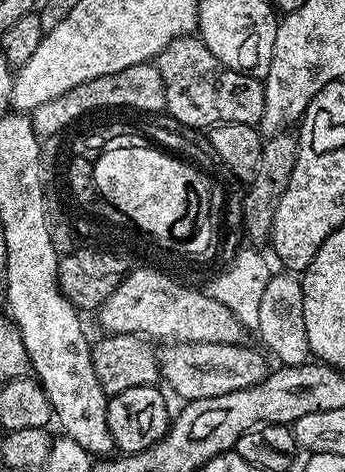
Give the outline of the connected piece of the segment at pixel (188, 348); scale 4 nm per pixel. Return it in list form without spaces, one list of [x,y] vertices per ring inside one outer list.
[[[170,343],[160,353],[160,377],[170,384],[169,392],[182,397],[183,402],[210,399],[212,395],[228,395],[228,391],[240,391],[253,385],[261,385],[266,378],[267,358],[249,349],[249,344],[221,345],[220,343]]]

